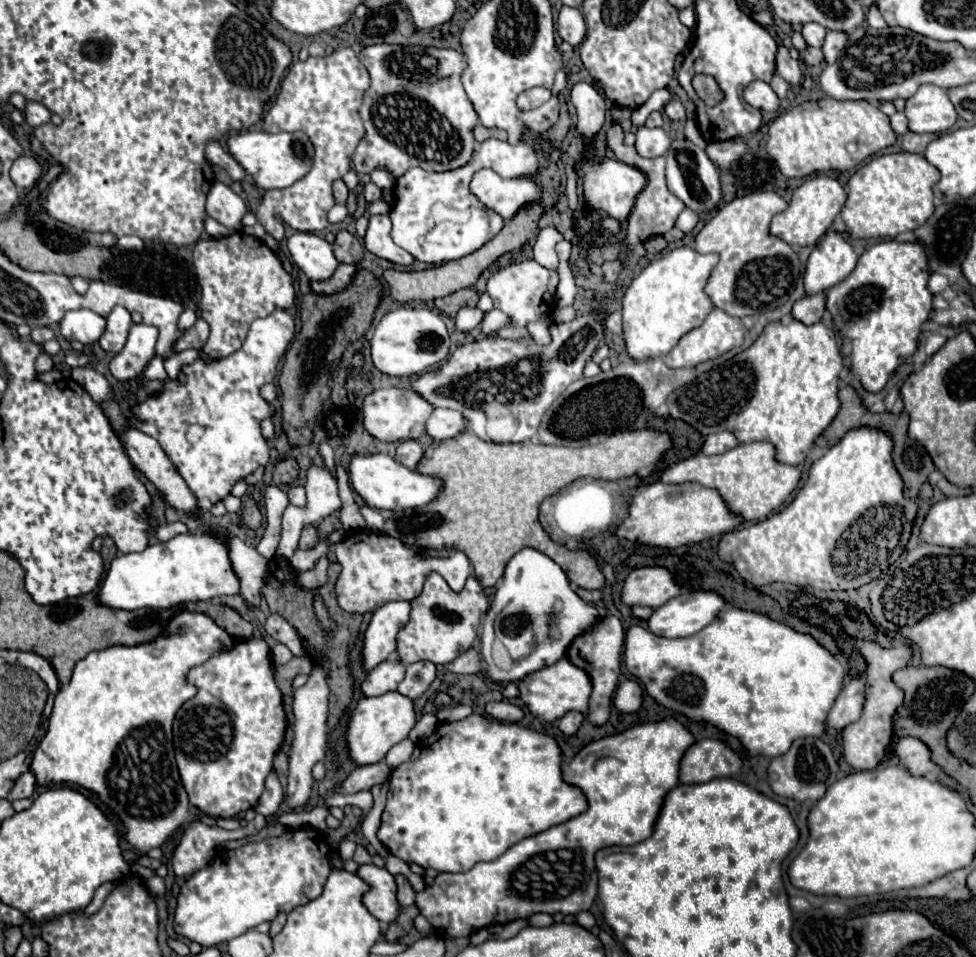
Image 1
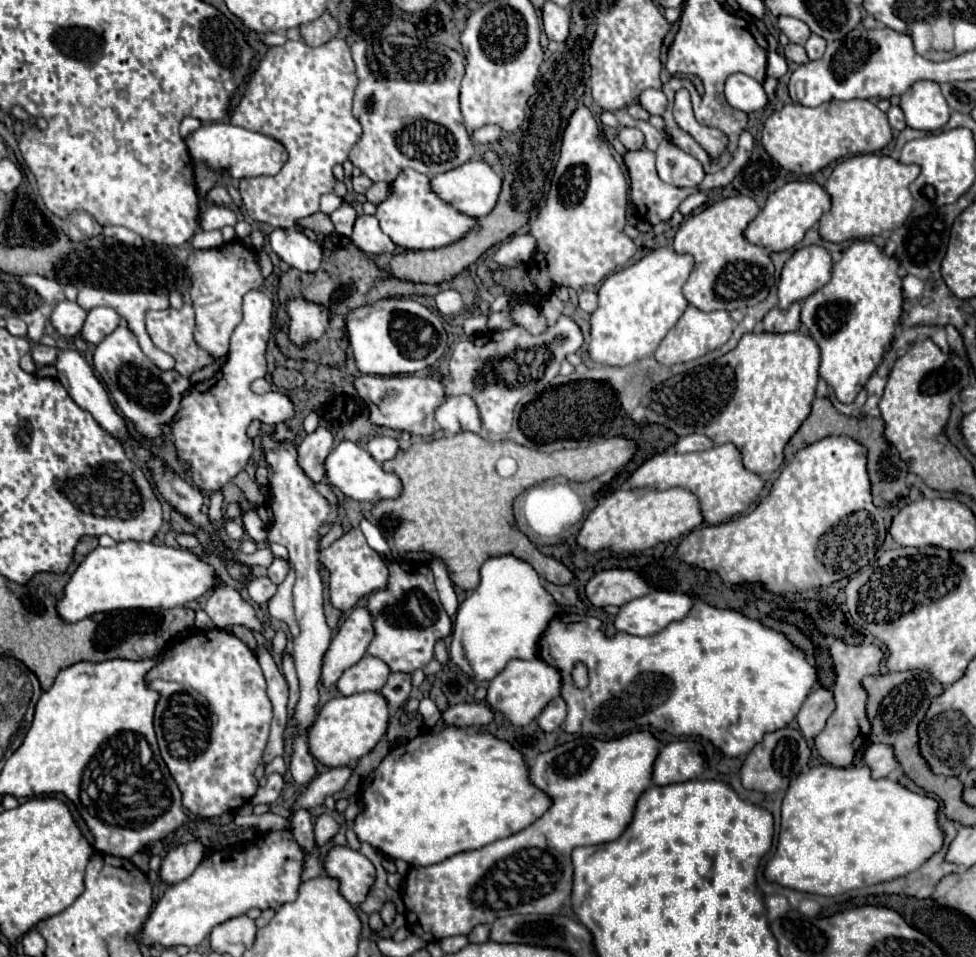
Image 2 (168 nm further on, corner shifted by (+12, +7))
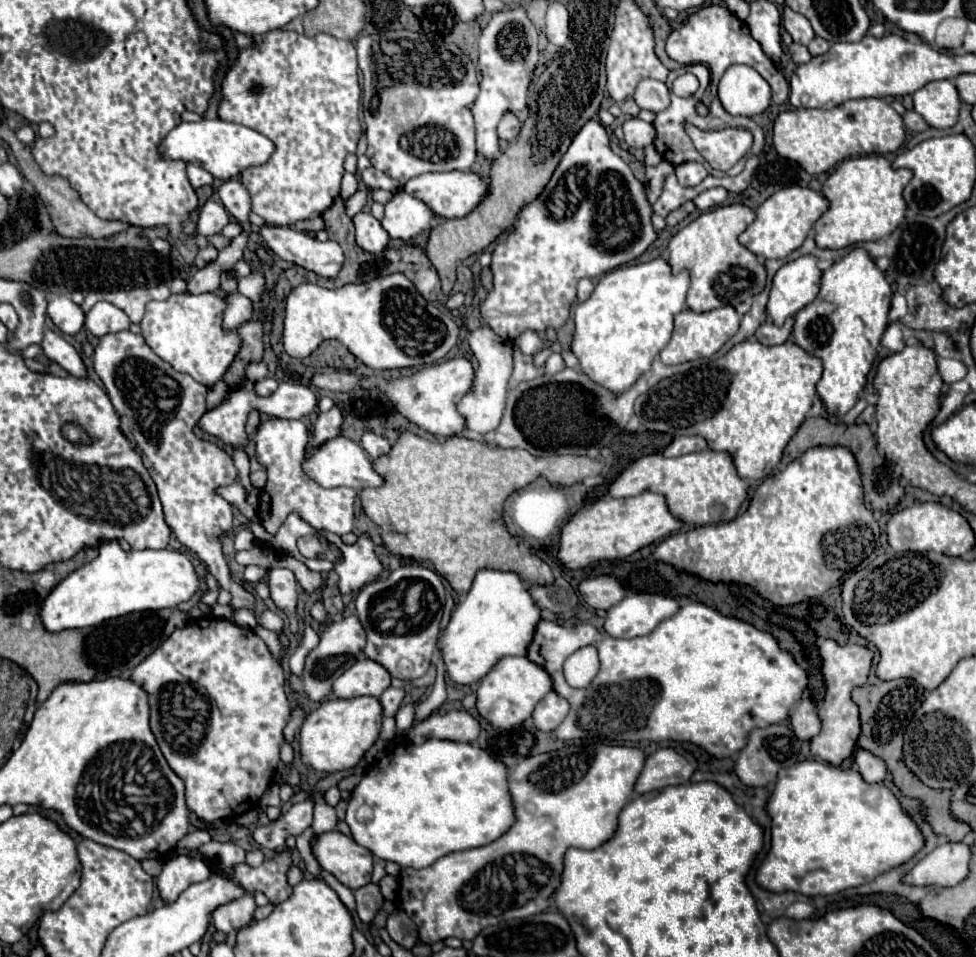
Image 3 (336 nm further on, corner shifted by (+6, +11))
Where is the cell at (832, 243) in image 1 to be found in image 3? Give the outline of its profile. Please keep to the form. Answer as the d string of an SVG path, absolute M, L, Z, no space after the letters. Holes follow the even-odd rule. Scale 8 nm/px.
M802 256L776 272L766 304L766 314L772 324L782 326L786 318L794 316L816 298L822 276L816 262L814 256Z

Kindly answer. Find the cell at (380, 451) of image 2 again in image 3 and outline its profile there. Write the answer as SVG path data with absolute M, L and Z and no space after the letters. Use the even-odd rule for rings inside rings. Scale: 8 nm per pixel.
M364 432L360 436L360 442L358 444L364 448L364 452L370 456L370 460L376 460L376 458L384 456L392 448L386 438L382 438L382 436L374 434L374 432Z

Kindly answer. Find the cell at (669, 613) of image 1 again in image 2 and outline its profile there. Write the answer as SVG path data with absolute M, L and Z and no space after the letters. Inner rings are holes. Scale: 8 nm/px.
M654 590L648 596L624 604L614 620L614 626L634 636L652 636L662 632L670 622L680 622L688 616L692 598L682 592Z

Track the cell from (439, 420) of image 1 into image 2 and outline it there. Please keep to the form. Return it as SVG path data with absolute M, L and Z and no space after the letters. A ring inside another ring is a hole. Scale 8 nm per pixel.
M456 396L456 398L446 398L434 412L436 424L446 432L446 434L456 434L456 432L480 432L480 416L476 412L476 404L472 404L470 396Z

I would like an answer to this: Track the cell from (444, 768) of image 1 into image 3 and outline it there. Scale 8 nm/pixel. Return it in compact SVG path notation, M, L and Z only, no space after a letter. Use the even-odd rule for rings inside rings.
M426 740L424 744L416 746L416 744L400 744L396 748L392 748L392 752L388 752L384 758L380 758L372 770L360 780L360 784L352 790L350 798L348 798L348 808L346 808L346 824L350 826L352 838L368 848L376 858L386 860L386 862L396 862L402 868L410 866L410 868L426 868L430 864L434 864L434 860L450 854L450 852L458 852L458 850L468 850L468 848L478 848L478 846L486 846L490 842L494 842L498 836L502 836L502 832L506 832L506 828L510 828L510 824L514 824L514 808L510 808L510 796L506 796L506 768L502 762L494 760L486 750L472 746L472 744L464 744L464 742L450 742L450 740Z

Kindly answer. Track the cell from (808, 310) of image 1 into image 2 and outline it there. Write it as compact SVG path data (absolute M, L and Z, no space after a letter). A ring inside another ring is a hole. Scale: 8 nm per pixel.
M800 302L790 304L790 308L784 312L780 308L772 308L764 316L764 330L766 332L792 332L802 326L800 322Z

